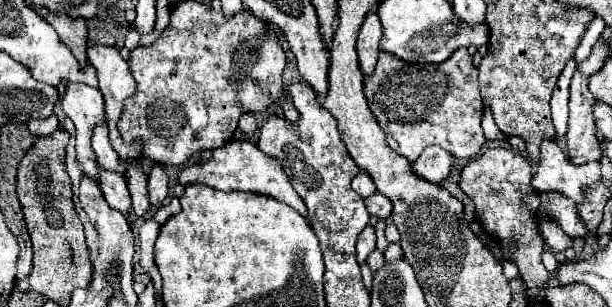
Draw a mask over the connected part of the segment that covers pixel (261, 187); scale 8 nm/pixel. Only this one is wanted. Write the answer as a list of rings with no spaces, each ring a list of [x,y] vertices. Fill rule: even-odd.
[[[227,142],[225,146],[213,150],[211,160],[183,168],[181,174],[179,174],[179,184],[187,186],[187,184],[193,184],[193,182],[199,182],[199,184],[223,190],[223,192],[231,192],[231,190],[235,190],[235,192],[255,192],[255,194],[265,194],[265,196],[277,198],[277,200],[289,204],[291,208],[295,208],[309,222],[307,208],[305,208],[303,200],[299,198],[299,194],[293,190],[289,178],[283,174],[281,164],[275,158],[261,154],[261,150],[251,142]],[[237,144],[245,144],[243,146],[245,154],[241,158],[237,156]]]

